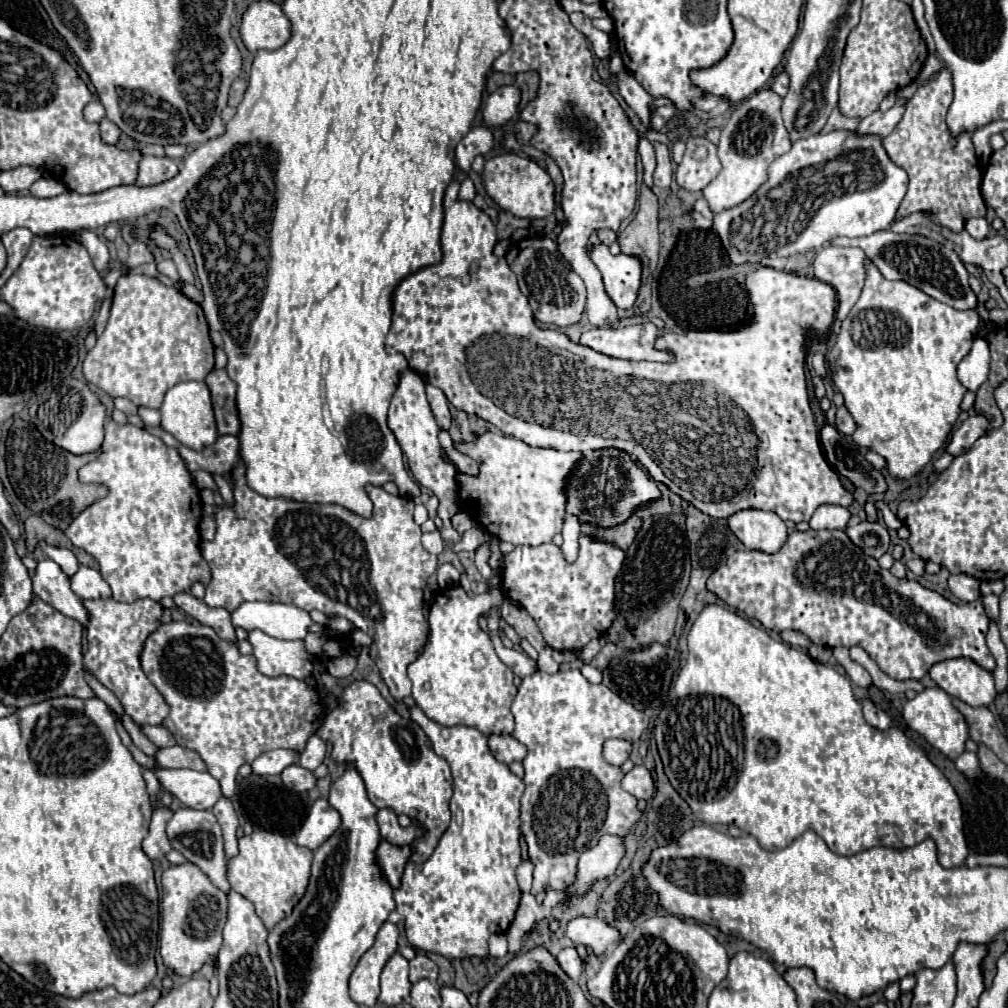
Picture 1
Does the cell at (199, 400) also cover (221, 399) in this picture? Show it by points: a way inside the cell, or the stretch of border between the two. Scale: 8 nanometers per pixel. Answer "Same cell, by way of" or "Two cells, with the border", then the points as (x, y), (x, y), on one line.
Two cells, with the border (204, 381), (207, 383), (207, 386), (210, 390), (212, 407), (214, 410), (215, 422), (217, 425), (217, 432), (220, 435)

